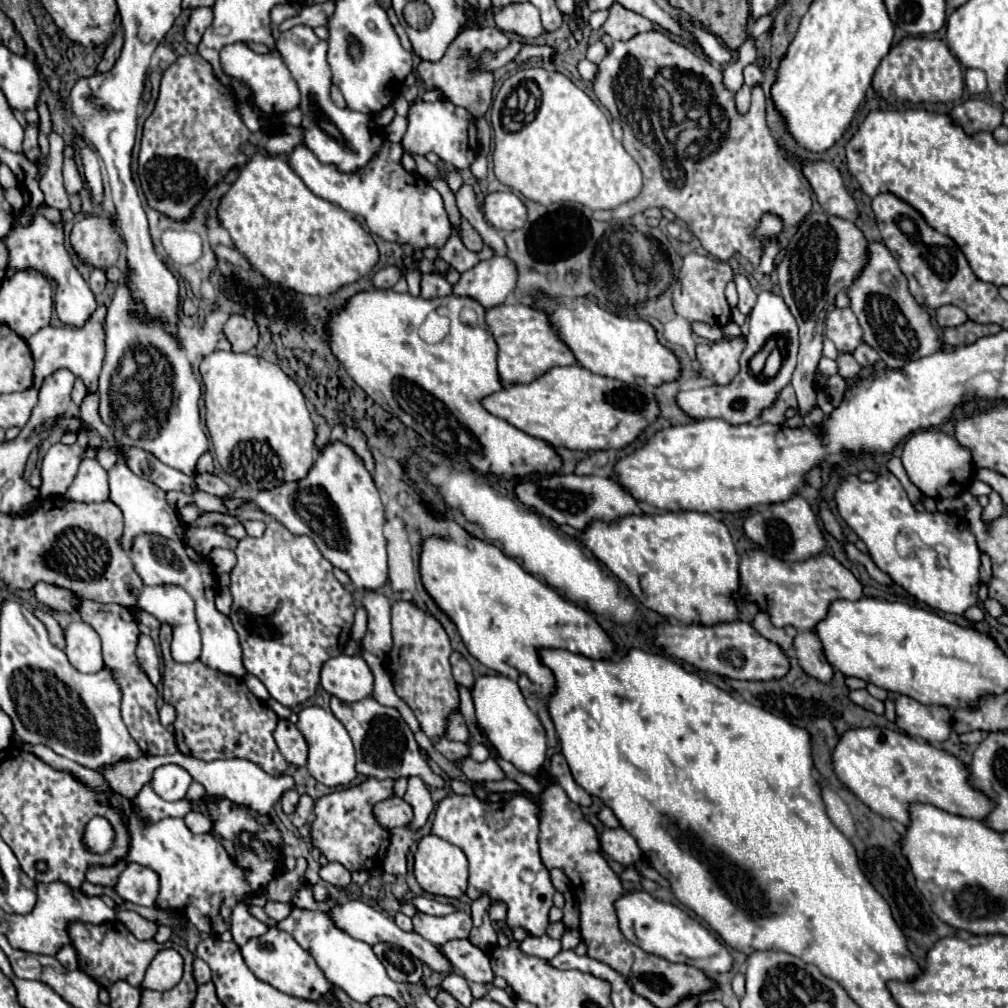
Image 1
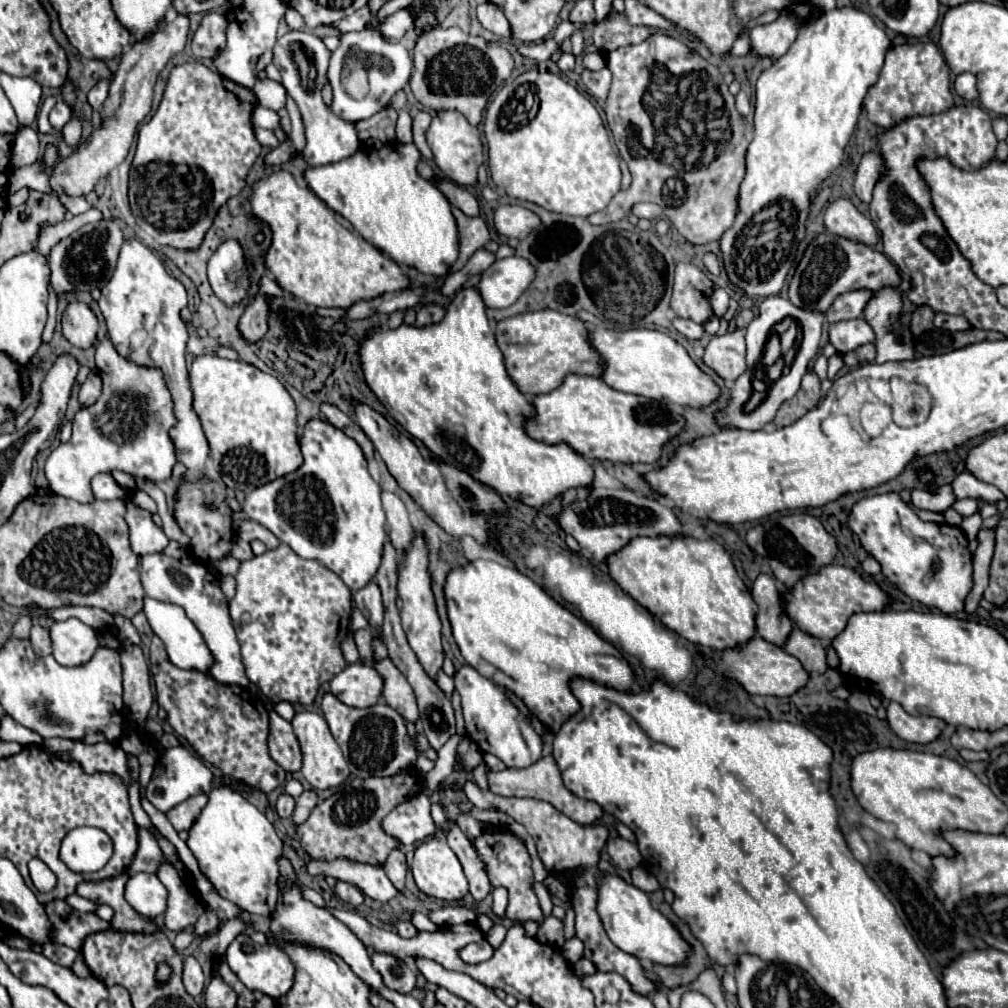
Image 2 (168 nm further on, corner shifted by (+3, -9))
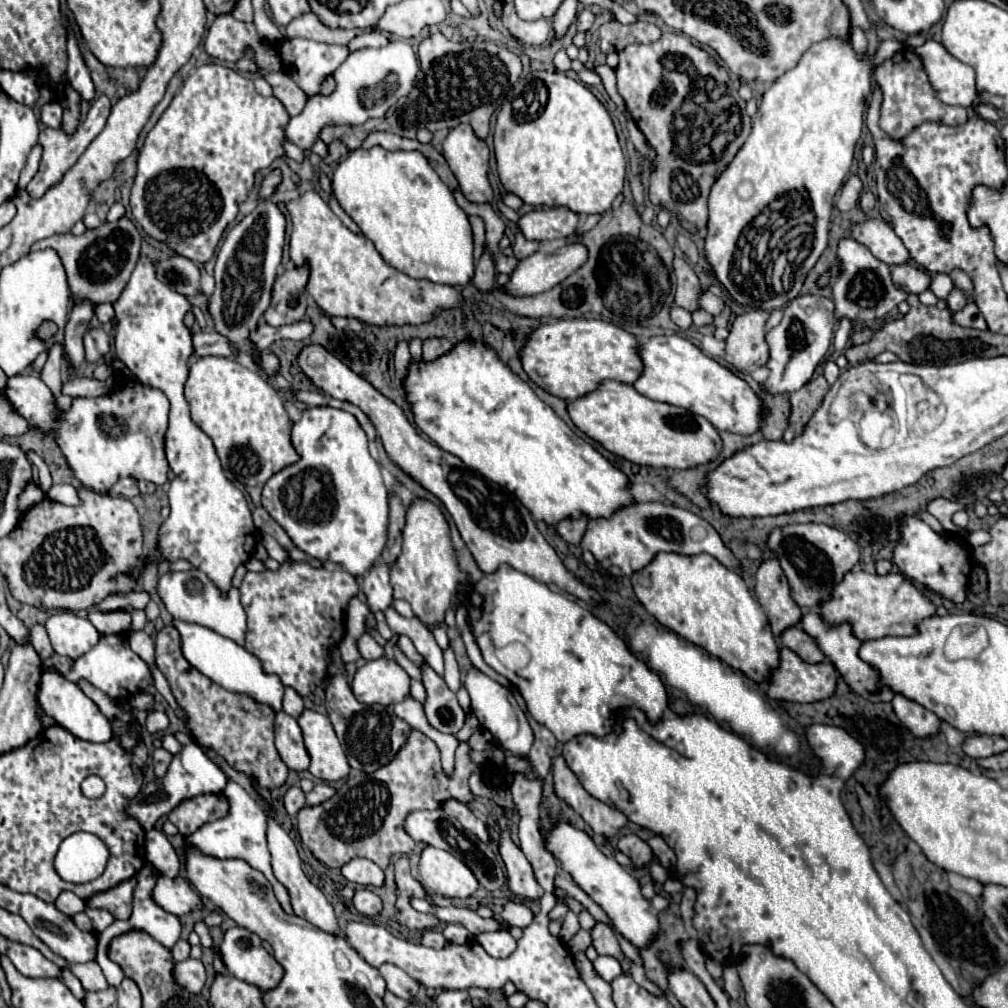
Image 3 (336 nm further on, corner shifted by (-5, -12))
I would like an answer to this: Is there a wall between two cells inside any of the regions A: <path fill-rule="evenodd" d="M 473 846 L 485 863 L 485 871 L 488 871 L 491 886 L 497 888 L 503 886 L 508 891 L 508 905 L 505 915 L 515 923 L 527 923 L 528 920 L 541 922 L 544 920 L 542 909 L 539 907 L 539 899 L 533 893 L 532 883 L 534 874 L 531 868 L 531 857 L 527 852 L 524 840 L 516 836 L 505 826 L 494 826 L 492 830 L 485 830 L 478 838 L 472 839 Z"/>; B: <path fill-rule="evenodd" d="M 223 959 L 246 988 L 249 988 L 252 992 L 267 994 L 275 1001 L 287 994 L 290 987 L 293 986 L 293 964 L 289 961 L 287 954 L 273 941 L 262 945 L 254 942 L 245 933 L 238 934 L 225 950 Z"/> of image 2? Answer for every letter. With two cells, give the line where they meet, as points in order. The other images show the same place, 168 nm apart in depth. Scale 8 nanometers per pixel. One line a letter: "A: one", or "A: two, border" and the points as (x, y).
A: one
B: one

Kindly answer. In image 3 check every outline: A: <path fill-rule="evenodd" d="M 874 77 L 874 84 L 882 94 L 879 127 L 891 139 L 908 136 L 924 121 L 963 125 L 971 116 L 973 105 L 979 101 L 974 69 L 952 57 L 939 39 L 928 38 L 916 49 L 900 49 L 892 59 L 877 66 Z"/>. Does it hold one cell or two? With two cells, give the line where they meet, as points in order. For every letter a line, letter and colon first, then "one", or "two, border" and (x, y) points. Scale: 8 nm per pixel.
A: two, border (913, 49), (924, 67), (924, 71), (935, 94), (946, 104), (962, 105), (969, 110)

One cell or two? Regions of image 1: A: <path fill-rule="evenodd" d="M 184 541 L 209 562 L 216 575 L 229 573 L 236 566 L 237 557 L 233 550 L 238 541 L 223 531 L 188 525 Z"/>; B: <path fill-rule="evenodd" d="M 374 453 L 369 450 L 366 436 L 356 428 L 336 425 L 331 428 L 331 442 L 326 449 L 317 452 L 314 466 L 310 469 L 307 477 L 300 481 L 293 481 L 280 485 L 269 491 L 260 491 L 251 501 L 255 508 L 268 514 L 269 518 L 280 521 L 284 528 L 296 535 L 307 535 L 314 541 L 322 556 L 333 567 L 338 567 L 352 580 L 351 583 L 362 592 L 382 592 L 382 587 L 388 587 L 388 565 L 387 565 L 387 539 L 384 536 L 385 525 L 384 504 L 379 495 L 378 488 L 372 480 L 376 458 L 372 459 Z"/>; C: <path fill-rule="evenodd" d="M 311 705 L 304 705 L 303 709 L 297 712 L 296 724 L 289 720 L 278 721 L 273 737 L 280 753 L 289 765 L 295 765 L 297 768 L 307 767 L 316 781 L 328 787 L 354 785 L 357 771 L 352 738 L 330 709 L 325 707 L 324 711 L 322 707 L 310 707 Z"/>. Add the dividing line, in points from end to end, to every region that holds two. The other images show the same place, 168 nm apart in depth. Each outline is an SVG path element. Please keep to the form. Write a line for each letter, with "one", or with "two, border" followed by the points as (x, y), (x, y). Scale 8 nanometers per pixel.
A: two, border (232, 550), (230, 548), (215, 547), (206, 558)
B: two, border (331, 442), (343, 442), (360, 459), (370, 474)
C: two, border (295, 724), (307, 745), (305, 765)

